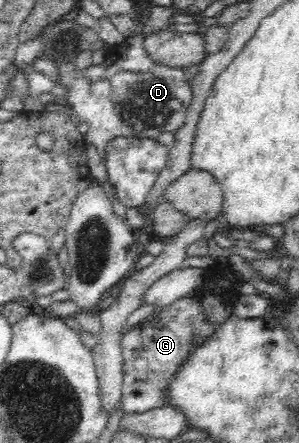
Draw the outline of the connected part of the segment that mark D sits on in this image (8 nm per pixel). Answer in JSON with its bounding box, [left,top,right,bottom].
[54,31,191,164]

